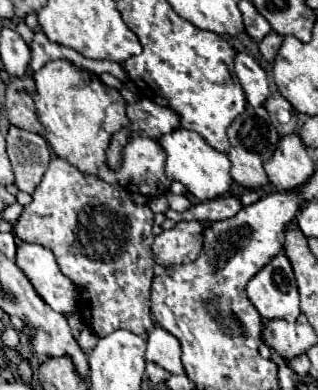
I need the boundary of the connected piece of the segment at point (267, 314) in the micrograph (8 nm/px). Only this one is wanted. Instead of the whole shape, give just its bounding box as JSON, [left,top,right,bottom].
[247,253,299,321]

